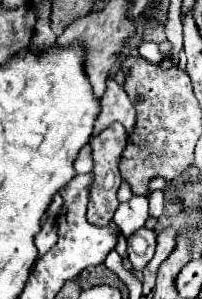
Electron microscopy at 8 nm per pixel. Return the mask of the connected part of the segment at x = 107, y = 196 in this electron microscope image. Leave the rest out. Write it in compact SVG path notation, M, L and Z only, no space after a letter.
M115 122L111 127L102 131L95 139L90 140L93 157L93 183L89 189L89 205L87 205L87 221L103 227L113 219L113 211L119 207L117 201L117 189L121 185L121 175L119 175L119 157L121 151L125 149L128 135L121 123Z

